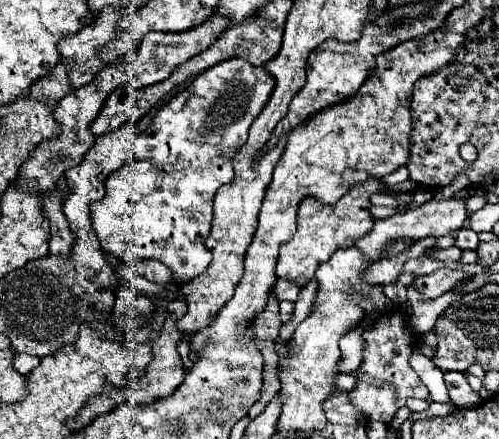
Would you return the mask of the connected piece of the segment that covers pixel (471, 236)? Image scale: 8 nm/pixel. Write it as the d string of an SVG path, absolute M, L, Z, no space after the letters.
M459 228L457 238L455 238L455 246L461 250L475 250L479 246L477 232L473 232L471 228Z

